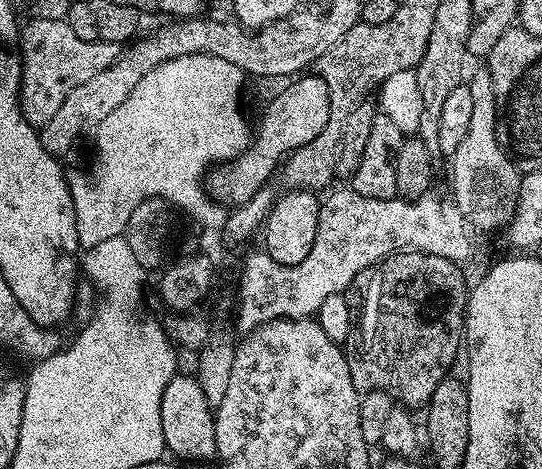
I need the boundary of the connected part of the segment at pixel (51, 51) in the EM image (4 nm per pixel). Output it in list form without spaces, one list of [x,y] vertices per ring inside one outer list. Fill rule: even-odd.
[[[30,18],[27,23],[20,30],[22,95],[18,99],[24,120],[28,120],[30,126],[40,128],[56,116],[72,88],[80,88],[84,80],[92,80],[96,72],[104,72],[104,68],[118,59],[120,46],[117,42],[80,40],[80,36],[76,36],[76,32],[72,32],[70,25],[61,18]]]

